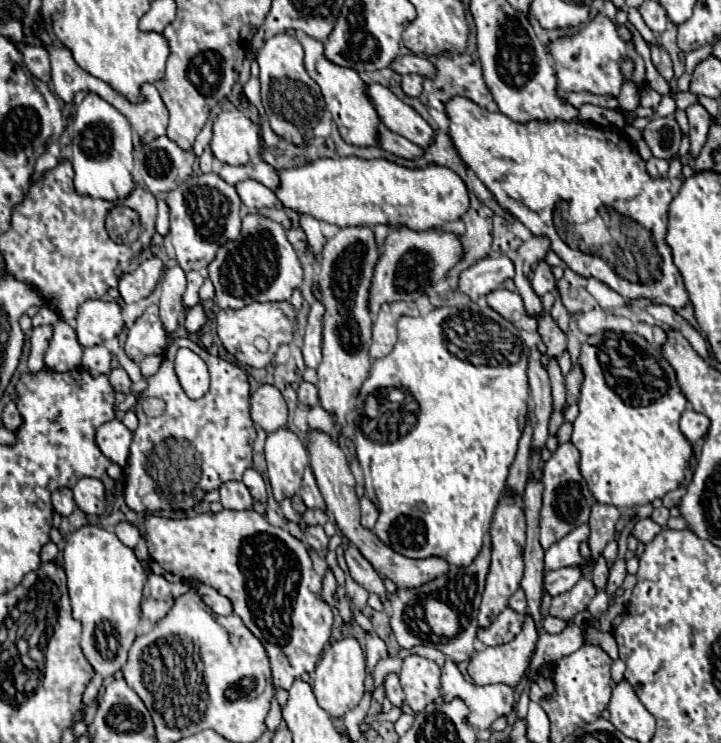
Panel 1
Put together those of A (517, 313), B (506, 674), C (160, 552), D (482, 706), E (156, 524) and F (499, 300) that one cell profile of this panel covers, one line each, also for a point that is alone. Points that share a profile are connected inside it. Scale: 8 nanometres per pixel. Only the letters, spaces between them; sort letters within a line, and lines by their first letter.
A F
B
C E
D

